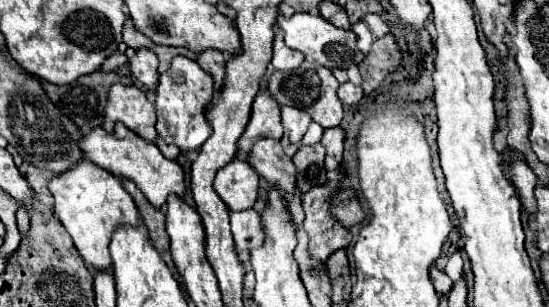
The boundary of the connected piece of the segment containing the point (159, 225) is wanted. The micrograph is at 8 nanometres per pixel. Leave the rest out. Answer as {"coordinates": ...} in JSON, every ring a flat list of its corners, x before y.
{"coordinates":[[123,181,123,185,125,185,127,193,133,197,135,205,139,209,139,215,141,215,145,227,149,229,149,237,157,245,157,251,161,253,163,261,171,267,173,273,177,273,177,267,175,267,175,263,171,259,171,253,169,253,169,235,165,233,165,213,161,209,153,207,147,201,147,197,143,195,143,191,133,181]]}

